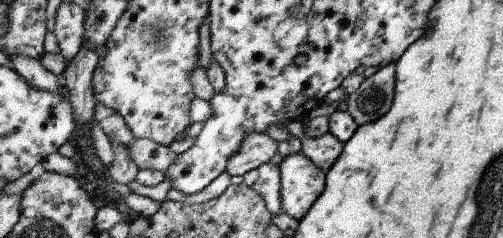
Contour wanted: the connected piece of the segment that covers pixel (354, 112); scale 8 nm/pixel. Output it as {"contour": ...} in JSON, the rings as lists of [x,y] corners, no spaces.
{"contour":[[[395,63],[379,68],[372,76],[365,78],[344,104],[358,126],[382,118],[392,104],[395,91]]]}

